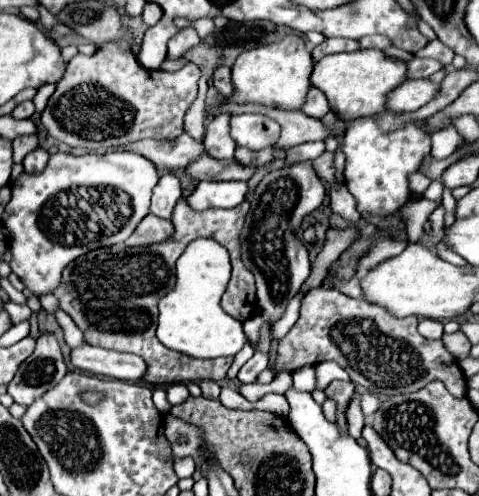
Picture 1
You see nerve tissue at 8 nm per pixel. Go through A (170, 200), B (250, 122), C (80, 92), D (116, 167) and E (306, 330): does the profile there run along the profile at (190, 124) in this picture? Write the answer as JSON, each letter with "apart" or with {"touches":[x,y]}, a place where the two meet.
{"A":"apart","B":"apart","C":{"touches":[187,111]},"D":"apart","E":"apart"}

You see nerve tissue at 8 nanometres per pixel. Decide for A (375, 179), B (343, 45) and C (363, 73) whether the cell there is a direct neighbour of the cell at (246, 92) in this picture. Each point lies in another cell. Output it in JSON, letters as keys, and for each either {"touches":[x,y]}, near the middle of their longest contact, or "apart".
{"A":"apart","B":{"touches":[311,55]},"C":{"touches":[311,75]}}

